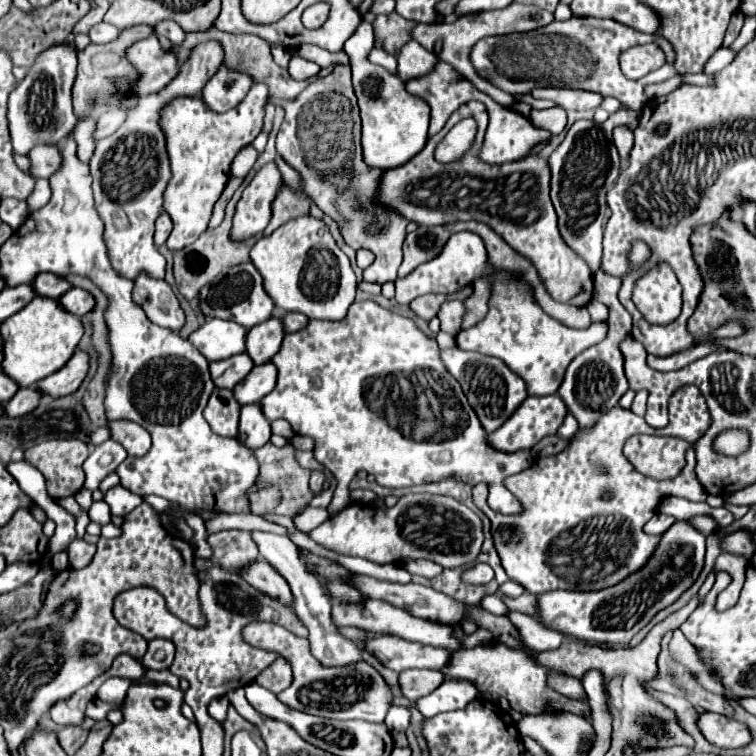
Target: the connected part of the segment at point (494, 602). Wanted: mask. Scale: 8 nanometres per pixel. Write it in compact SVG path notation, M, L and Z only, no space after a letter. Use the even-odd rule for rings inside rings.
M487 595L479 605L483 609L487 609L489 613L493 613L493 615L505 615L507 617L507 613L509 613L509 609L503 605L503 601L501 601L499 595Z

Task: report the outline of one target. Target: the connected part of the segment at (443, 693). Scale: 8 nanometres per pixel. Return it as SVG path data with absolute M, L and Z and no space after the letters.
M445 679L439 689L429 693L427 697L421 697L417 701L417 707L425 717L435 717L437 713L465 709L465 705L475 701L477 697L479 697L477 687L471 681L467 681L467 679Z

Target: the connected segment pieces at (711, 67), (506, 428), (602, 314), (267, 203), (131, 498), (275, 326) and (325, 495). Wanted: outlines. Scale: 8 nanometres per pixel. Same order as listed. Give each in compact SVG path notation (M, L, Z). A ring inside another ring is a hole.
M721 47L721 49L707 61L705 73L711 75L711 73L717 73L719 69L725 69L725 67L735 59L735 55L737 55L737 51L729 49L729 47Z
M549 395L549 397L527 397L521 407L493 433L487 435L487 443L503 453L515 453L521 449L531 449L535 447L543 437L555 435L557 429L561 427L563 419L567 415L567 405L561 401L559 395Z
M591 299L585 307L587 307L587 311L589 311L589 315L591 315L593 321L603 321L603 323L607 323L607 319L609 319L609 309L607 309L607 305Z
M271 161L257 171L253 181L245 187L237 213L233 219L233 239L249 239L261 233L271 219L271 203L283 185L281 171Z
M117 485L105 493L105 503L111 507L113 515L127 515L135 507L139 507L143 503L143 499L131 491L127 491L125 487Z
M279 315L259 323L247 333L247 353L253 357L255 365L271 361L273 355L281 349L285 337L285 327Z
M331 479L331 487L321 491L317 497L313 497L313 499L311 499L311 503L309 503L307 507L327 508L333 498L335 485L337 485L337 481L335 481L335 479Z

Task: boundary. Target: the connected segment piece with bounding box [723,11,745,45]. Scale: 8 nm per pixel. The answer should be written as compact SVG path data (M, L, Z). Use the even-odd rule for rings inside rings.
M735 11L731 15L731 23L729 23L729 29L727 29L727 35L725 35L723 45L731 45L737 39L737 35L739 35L739 31L743 27L743 19L745 19L745 15L741 11Z

